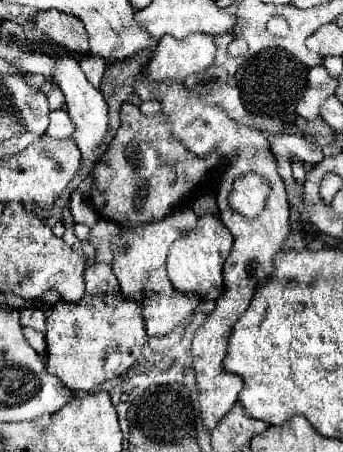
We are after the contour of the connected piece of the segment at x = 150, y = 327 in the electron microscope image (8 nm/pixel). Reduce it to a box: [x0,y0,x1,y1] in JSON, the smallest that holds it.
[143,267,201,337]

